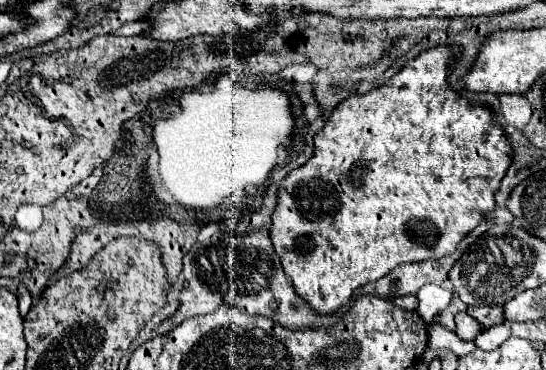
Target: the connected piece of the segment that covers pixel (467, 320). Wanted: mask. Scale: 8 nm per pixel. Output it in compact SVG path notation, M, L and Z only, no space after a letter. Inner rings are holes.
M468 311L456 313L456 333L458 333L458 337L462 337L464 341L474 341L478 337L478 333L482 333L482 331L484 331L484 327Z

